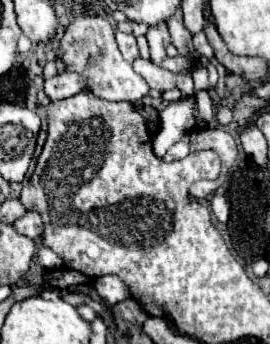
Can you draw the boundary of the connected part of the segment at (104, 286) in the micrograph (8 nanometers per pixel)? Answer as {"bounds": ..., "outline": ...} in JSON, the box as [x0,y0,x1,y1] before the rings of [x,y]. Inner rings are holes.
{"bounds":[93,276,129,308],"outline":[[[101,276],[101,278],[93,278],[93,288],[97,290],[97,294],[101,296],[103,304],[107,304],[109,308],[123,302],[125,298],[129,298],[129,288],[127,284],[119,278],[119,276]]]}

